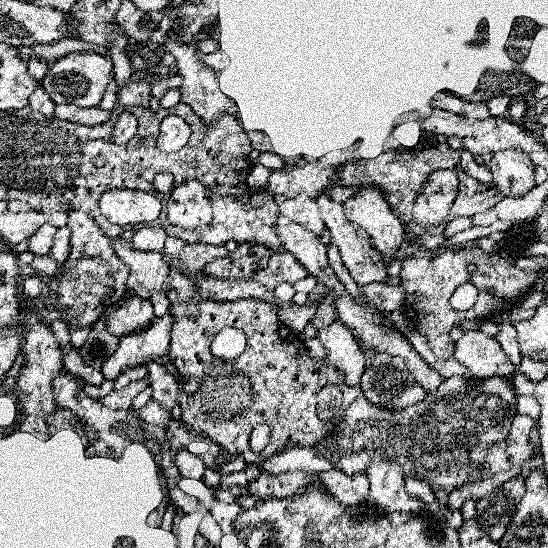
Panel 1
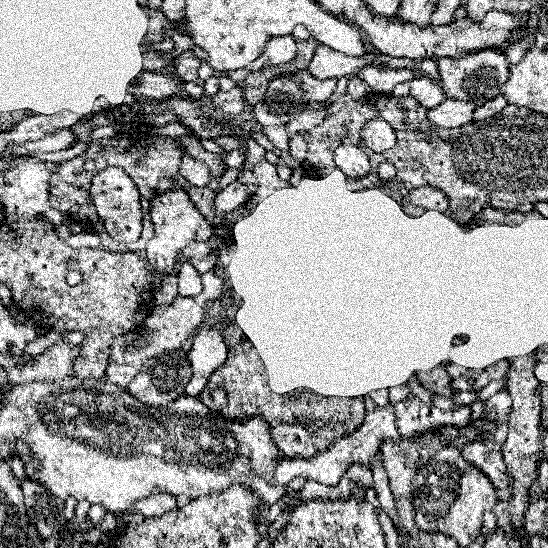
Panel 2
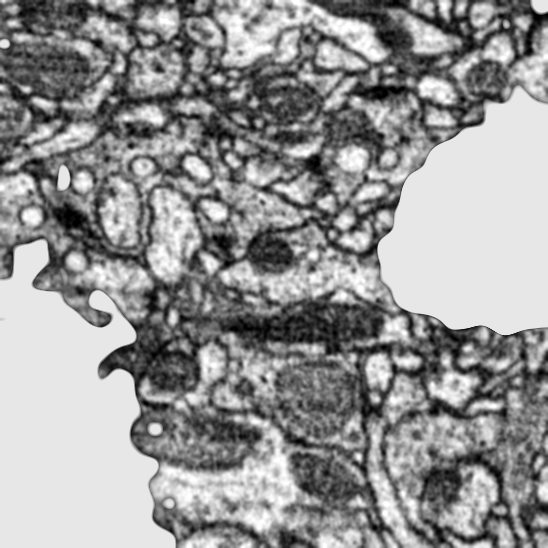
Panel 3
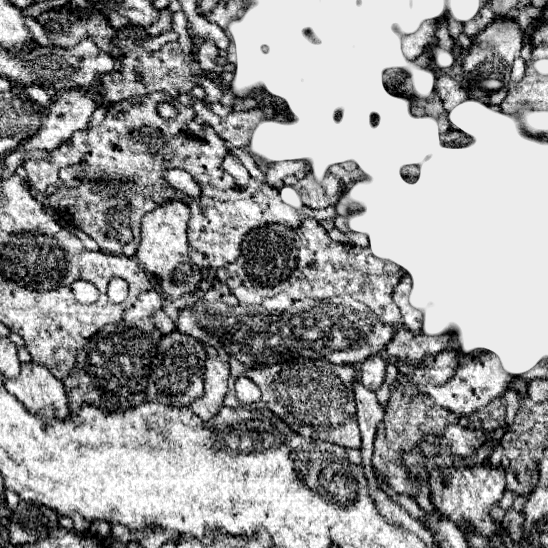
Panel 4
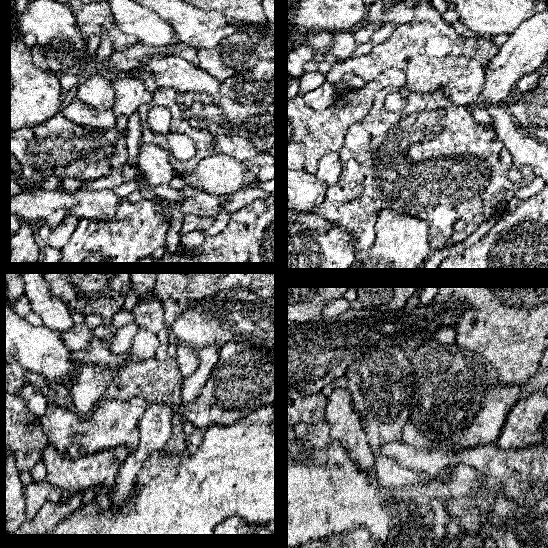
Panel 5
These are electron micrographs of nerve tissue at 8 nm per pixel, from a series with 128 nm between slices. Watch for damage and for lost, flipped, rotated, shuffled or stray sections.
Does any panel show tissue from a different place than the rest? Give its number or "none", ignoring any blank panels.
none

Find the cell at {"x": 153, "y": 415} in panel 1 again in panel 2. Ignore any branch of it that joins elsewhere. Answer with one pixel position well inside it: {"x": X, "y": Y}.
{"x": 413, "y": 417}

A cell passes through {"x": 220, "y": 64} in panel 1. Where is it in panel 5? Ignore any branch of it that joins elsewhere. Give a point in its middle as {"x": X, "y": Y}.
{"x": 199, "y": 29}

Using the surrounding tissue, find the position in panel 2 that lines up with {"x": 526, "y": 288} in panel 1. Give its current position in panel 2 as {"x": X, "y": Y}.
{"x": 21, "y": 288}

